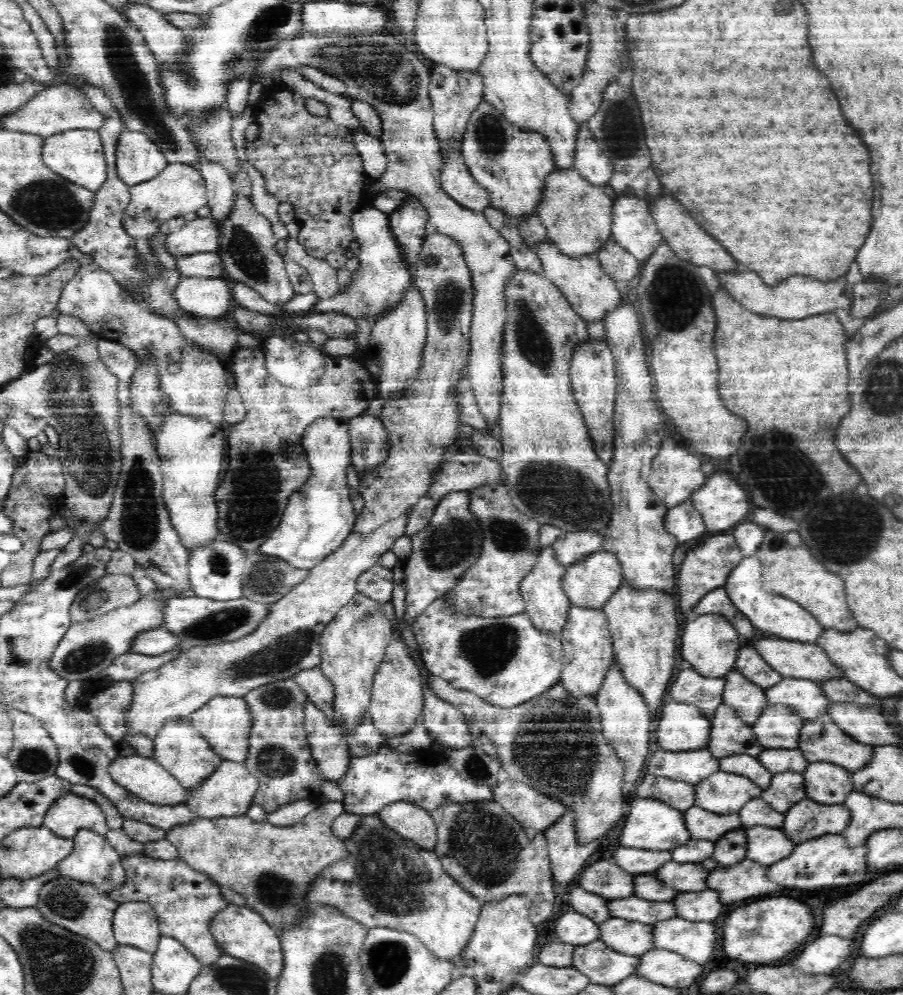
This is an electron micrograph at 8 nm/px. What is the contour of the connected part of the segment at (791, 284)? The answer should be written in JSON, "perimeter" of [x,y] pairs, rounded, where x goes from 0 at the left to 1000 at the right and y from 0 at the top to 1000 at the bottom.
{"perimeter":[[[793,274],[797,287],[802,288],[819,306],[828,309],[828,312],[842,315],[845,318],[856,318],[863,321],[889,321],[899,317],[910,316],[926,311],[941,310],[945,301],[938,297],[937,278],[932,276],[921,282],[908,282],[899,276],[876,277],[860,284],[859,287],[850,287],[839,274]]]}

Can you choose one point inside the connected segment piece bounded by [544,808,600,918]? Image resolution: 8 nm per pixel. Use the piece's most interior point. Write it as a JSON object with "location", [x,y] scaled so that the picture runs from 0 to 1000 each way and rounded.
{"location":[628,863]}

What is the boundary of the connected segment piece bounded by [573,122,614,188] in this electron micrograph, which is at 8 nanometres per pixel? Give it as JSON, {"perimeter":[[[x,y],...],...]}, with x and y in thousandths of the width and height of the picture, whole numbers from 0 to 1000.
{"perimeter":[[[649,123],[641,124],[641,139],[637,152],[635,170],[658,187],[671,187],[680,173],[673,156],[669,155]]]}

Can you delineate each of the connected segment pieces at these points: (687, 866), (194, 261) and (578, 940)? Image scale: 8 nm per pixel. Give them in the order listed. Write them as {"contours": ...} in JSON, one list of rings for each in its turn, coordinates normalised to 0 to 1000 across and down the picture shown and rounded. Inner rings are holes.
{"contours":[[[[740,866],[729,876],[731,885],[751,896],[773,896],[782,894],[782,882],[785,875],[773,866]]],[[[241,252],[210,255],[208,258],[194,259],[199,277],[223,279],[250,279],[248,266]]],[[[629,915],[620,923],[616,923],[614,937],[622,947],[640,951],[664,944],[662,931],[651,921]]]]}

